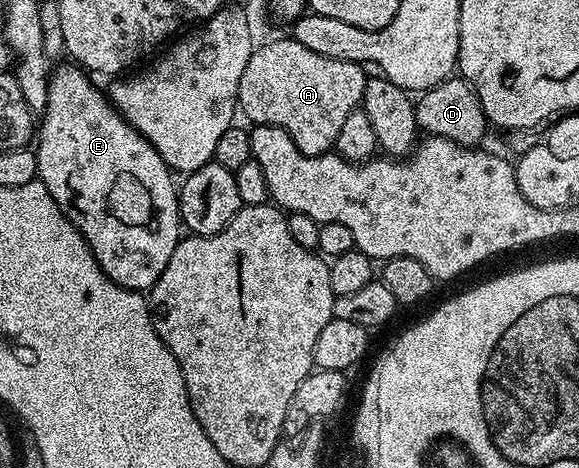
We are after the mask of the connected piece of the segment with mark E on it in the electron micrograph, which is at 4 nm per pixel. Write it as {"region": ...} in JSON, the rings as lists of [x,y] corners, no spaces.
{"region":[[[78,65],[70,66],[56,66],[51,72],[49,91],[47,93],[47,108],[41,112],[41,122],[37,127],[37,142],[33,147],[35,156],[37,157],[37,169],[39,170],[37,176],[38,182],[43,183],[45,189],[49,189],[53,201],[57,201],[57,209],[61,209],[61,213],[78,229],[81,237],[85,237],[85,241],[89,245],[93,257],[97,257],[97,265],[101,265],[103,272],[113,282],[130,291],[150,292],[151,286],[157,281],[157,277],[161,277],[161,273],[165,273],[165,265],[169,265],[169,257],[173,257],[173,249],[177,249],[181,238],[177,183],[171,180],[173,178],[173,172],[161,157],[161,153],[157,153],[157,149],[153,149],[151,142],[142,133],[127,124],[127,120],[115,110],[114,103],[111,102],[110,98],[104,92],[102,95],[91,84],[92,76]]]}

